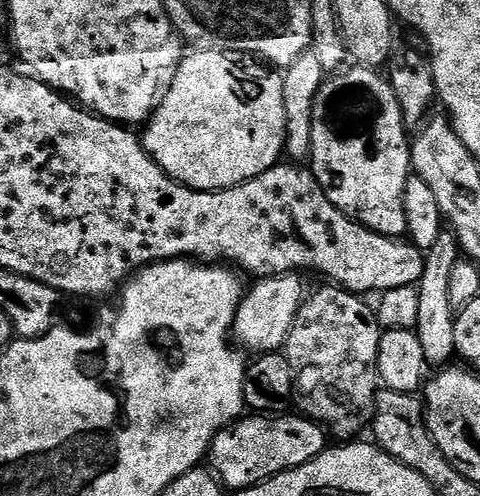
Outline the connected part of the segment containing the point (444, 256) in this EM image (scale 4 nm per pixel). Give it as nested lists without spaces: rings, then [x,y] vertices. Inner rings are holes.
[[[450,229],[441,231],[439,237],[432,248],[426,251],[424,257],[424,268],[422,269],[422,277],[416,287],[418,293],[418,321],[415,325],[415,333],[418,341],[422,345],[422,353],[424,354],[425,364],[440,363],[436,365],[448,365],[453,362],[456,355],[456,346],[454,345],[454,325],[456,324],[456,311],[450,305],[450,272],[454,269],[454,265],[462,258],[460,242],[456,239],[456,234]]]

